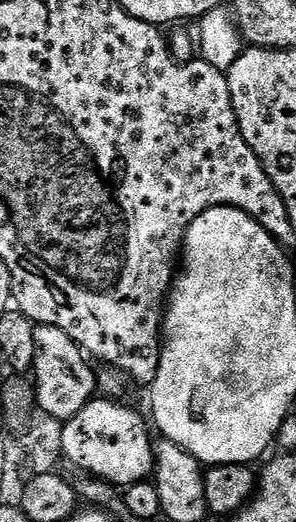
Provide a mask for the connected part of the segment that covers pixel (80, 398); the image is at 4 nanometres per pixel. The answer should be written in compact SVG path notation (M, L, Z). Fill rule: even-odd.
M41 324L34 330L34 362L31 375L36 375L36 403L39 411L48 416L53 416L57 422L74 418L82 406L86 406L98 392L98 376L90 363L84 349L80 348L58 326Z

